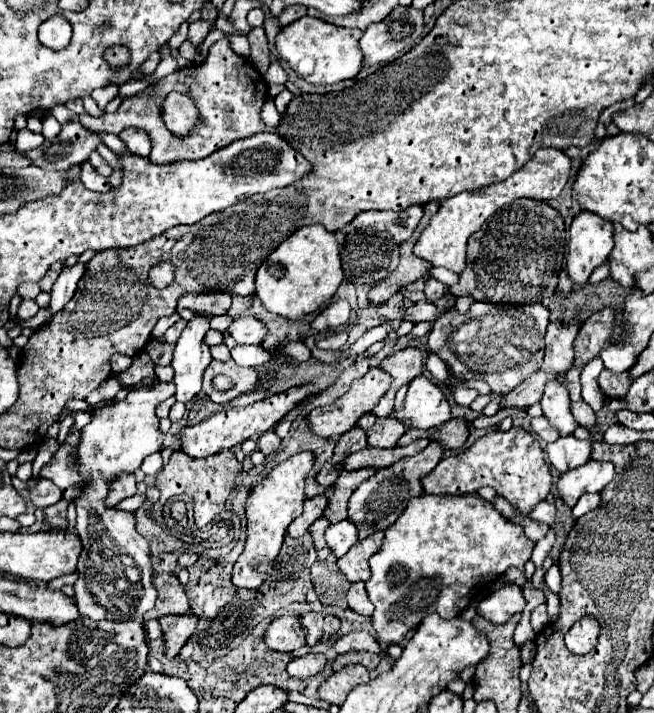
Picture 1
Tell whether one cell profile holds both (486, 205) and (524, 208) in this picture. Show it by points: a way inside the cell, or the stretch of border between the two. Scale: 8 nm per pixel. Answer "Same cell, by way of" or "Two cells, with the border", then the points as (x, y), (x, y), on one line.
Two cells, with the border (459, 274), (467, 266), (466, 250), (469, 237), (484, 228), (484, 224), (499, 209), (511, 205), (511, 203), (520, 198), (538, 199), (547, 202)

